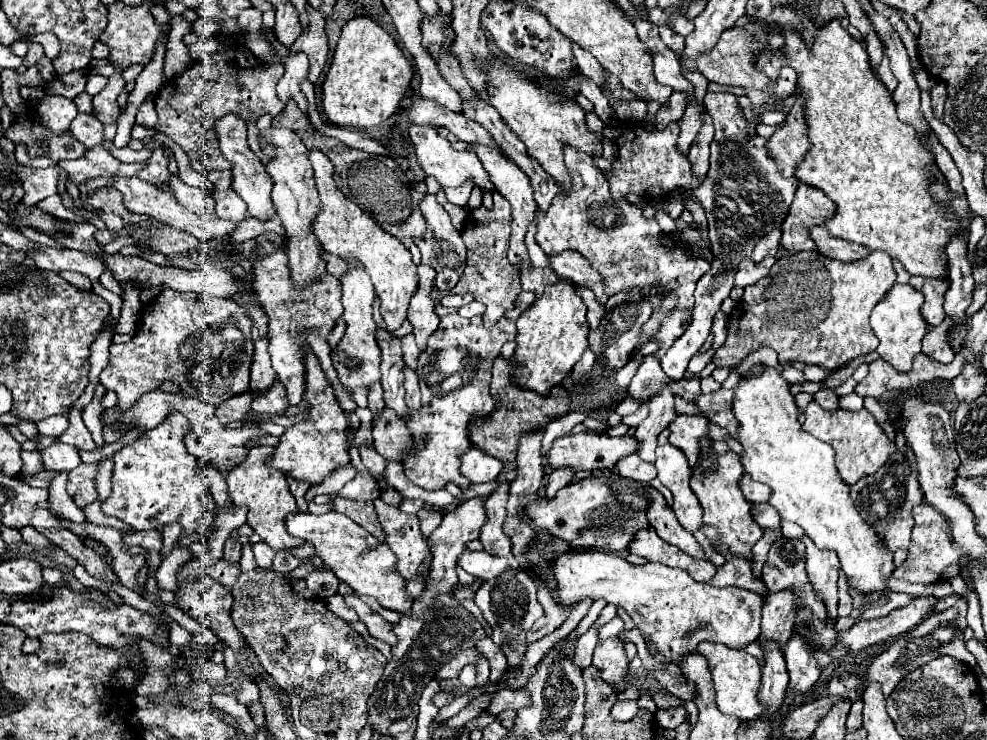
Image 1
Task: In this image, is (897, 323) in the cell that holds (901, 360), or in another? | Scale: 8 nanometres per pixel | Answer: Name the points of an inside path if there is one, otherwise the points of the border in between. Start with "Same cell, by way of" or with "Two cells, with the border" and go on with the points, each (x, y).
Same cell, by way of (899, 342)

